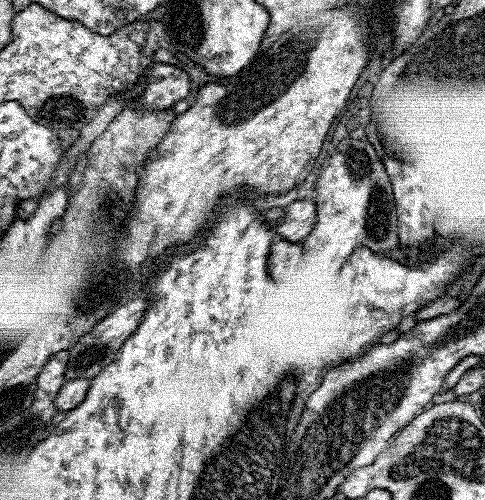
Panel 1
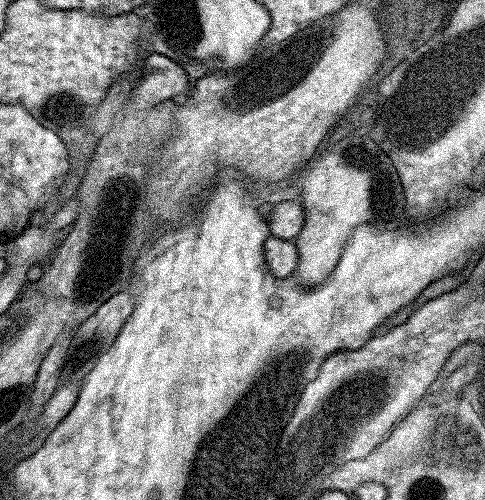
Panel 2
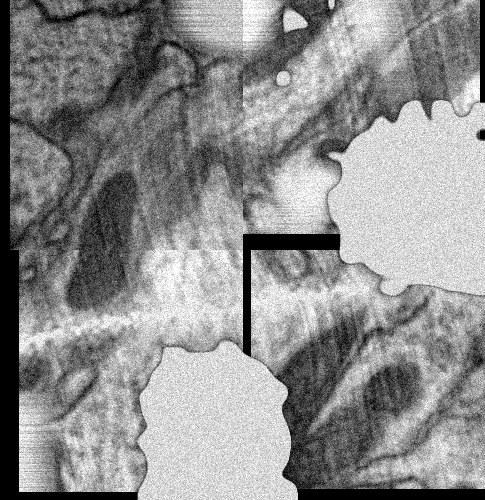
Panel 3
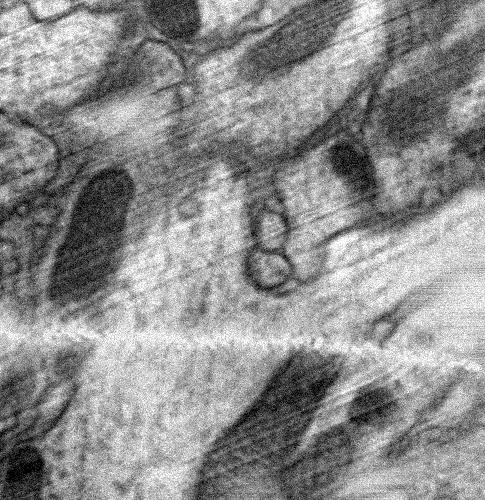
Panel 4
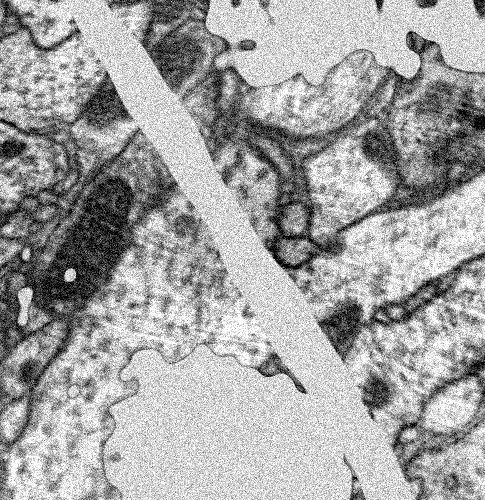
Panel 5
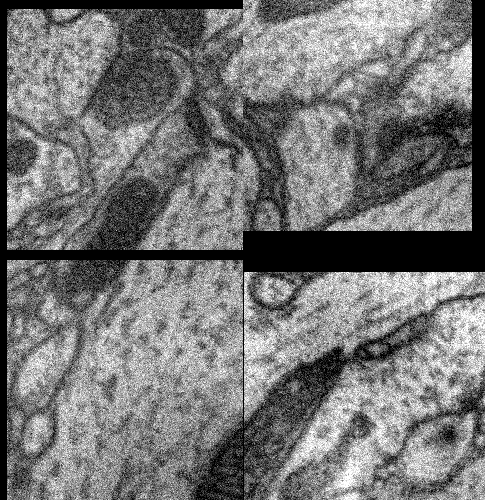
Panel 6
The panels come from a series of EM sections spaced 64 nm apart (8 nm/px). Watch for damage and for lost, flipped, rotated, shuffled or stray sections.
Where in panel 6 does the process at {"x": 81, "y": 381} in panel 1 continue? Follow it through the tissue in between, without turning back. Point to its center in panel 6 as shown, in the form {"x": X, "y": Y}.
{"x": 39, "y": 432}

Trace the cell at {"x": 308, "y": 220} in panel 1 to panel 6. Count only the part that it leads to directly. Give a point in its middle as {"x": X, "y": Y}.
{"x": 269, "y": 219}

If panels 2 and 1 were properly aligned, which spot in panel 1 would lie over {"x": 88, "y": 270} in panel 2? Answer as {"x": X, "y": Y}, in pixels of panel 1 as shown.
{"x": 81, "y": 285}

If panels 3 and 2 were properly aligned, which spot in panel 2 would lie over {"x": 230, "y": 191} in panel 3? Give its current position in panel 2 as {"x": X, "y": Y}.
{"x": 242, "y": 190}

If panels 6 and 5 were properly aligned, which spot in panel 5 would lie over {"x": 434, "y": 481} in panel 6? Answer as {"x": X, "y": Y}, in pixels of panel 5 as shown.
{"x": 446, "y": 444}

